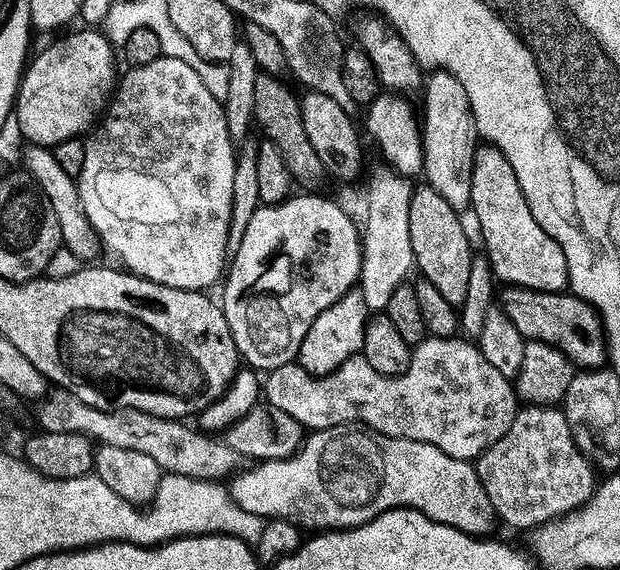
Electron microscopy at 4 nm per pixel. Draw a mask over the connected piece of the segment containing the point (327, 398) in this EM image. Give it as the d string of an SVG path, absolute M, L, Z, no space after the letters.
M429 336L421 346L413 349L409 370L394 378L379 375L363 356L357 356L324 378L307 374L298 364L283 366L267 375L262 394L267 405L290 416L305 431L335 430L359 424L369 431L391 438L425 442L446 456L463 462L480 458L492 448L492 443L502 440L518 413L518 399L513 383L502 376L502 372L498 372L498 368L494 368L486 356L482 356L479 345L465 341L460 336L448 339Z

